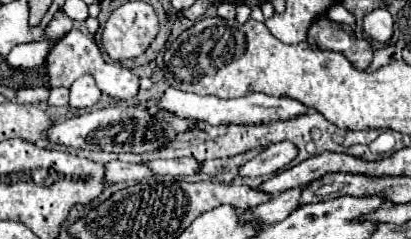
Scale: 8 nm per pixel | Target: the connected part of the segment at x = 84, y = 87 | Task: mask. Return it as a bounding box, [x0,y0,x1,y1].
[69,74,101,110]

